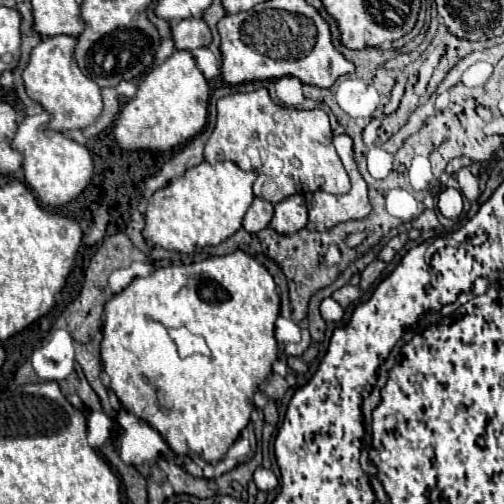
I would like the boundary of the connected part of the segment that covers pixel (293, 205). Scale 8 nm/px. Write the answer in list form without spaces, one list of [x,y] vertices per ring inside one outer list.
[[[300,194],[278,202],[274,208],[276,210],[274,210],[270,228],[274,228],[278,234],[296,234],[308,222],[306,202],[304,202],[304,196]]]

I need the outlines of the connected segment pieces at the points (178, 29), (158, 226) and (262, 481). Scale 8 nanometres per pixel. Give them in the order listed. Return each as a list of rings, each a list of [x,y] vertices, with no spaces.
[[[186,18],[172,24],[172,40],[176,50],[196,50],[200,46],[208,46],[212,34],[204,20]]]
[[[202,162],[188,168],[184,176],[174,178],[170,186],[152,194],[144,214],[144,240],[180,254],[204,246],[218,246],[242,226],[242,218],[254,200],[252,182],[254,174],[242,172],[234,162],[218,162],[216,166]]]
[[[256,468],[256,472],[254,472],[254,482],[256,482],[258,490],[264,490],[264,492],[270,492],[270,490],[276,488],[276,484],[278,484],[274,472],[272,472],[272,470],[266,470],[266,468]]]

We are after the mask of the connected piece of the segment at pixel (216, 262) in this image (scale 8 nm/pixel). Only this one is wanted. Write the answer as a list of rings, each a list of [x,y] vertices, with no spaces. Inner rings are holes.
[[[236,250],[236,252],[226,254],[225,256],[206,258],[206,260],[198,262],[198,264],[158,268],[158,270],[154,270],[152,274],[148,274],[148,276],[144,276],[144,278],[134,278],[134,282],[130,282],[130,286],[126,286],[126,290],[122,290],[120,294],[114,294],[112,300],[108,300],[106,306],[104,306],[104,326],[102,326],[100,354],[102,354],[104,372],[110,376],[110,388],[116,392],[116,396],[120,398],[123,409],[128,410],[130,414],[134,414],[134,416],[138,416],[138,418],[142,418],[142,420],[146,420],[146,422],[150,422],[150,426],[154,426],[154,428],[162,434],[162,438],[166,440],[166,444],[168,444],[178,456],[194,452],[194,454],[198,454],[198,456],[200,456],[202,460],[206,460],[206,462],[216,462],[216,460],[220,460],[220,458],[226,456],[228,448],[234,444],[234,440],[240,436],[240,432],[244,430],[244,426],[250,422],[250,414],[252,414],[252,410],[254,410],[254,406],[252,406],[254,390],[256,390],[256,386],[258,386],[262,380],[268,378],[268,374],[270,374],[270,370],[272,370],[272,362],[276,360],[278,346],[276,346],[276,338],[274,338],[274,322],[276,322],[276,318],[278,318],[278,306],[280,306],[280,298],[278,298],[278,294],[276,294],[276,286],[274,286],[272,276],[268,274],[268,270],[266,270],[262,264],[258,264],[254,258],[250,258],[250,256],[244,254],[242,250]],[[144,314],[150,314],[152,320],[156,320],[156,322],[160,322],[160,324],[164,324],[164,326],[166,326],[166,322],[186,322],[186,326],[190,326],[192,330],[198,330],[198,334],[206,334],[206,340],[204,340],[202,336],[198,336],[198,334],[192,334],[192,332],[190,332],[188,328],[184,328],[184,326],[174,329],[166,328],[166,336],[168,336],[170,340],[174,340],[174,346],[176,346],[178,354],[176,354],[176,352],[170,352],[170,346],[168,346],[168,348],[166,348],[166,346],[164,346],[164,348],[162,348],[162,346],[160,346],[160,348],[154,346],[154,348],[152,348],[152,346],[150,346],[152,340],[140,336],[140,320],[144,318]],[[192,354],[202,354],[202,356],[207,357],[204,358],[204,371],[200,363],[182,362],[182,358],[191,357]]]

